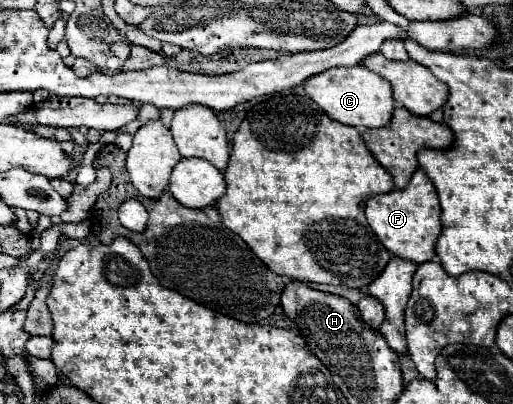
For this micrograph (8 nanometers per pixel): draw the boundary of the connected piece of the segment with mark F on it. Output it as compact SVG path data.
M421 168L413 174L405 190L393 190L389 194L377 194L369 198L365 214L369 226L393 256L407 258L415 264L423 264L435 258L435 244L441 236L441 206L433 182Z

